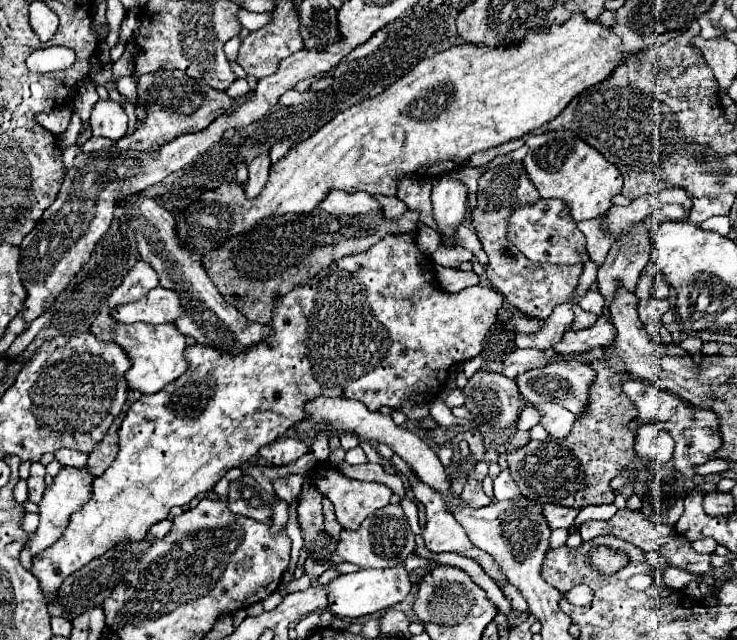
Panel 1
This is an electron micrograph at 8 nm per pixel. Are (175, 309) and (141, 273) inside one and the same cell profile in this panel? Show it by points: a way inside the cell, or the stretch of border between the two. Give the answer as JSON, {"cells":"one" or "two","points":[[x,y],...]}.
{"cells":"two","points":[[110,311],[116,308],[116,306],[141,300],[146,294],[150,293],[150,290],[159,285]]}

